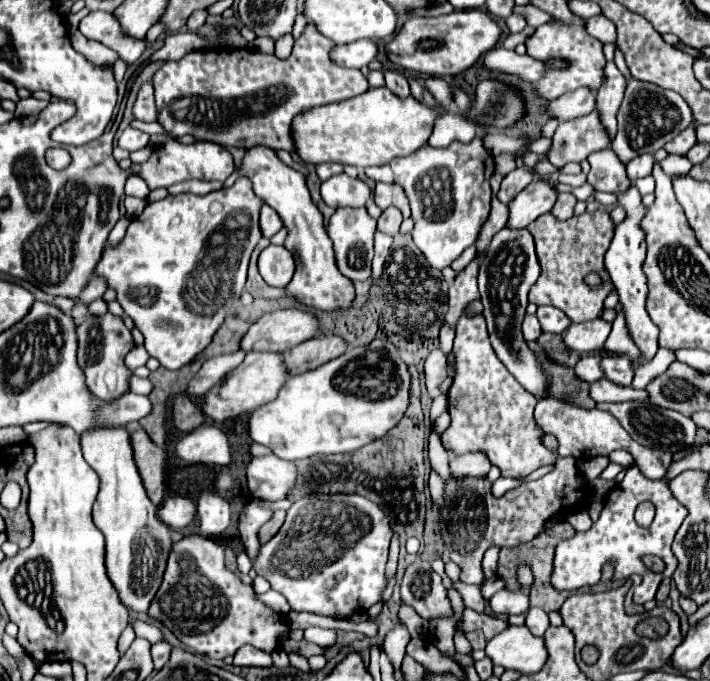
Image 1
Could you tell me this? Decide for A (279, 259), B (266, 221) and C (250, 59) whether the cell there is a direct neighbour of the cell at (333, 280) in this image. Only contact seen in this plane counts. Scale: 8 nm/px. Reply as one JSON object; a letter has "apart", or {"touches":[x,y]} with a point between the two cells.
{"A":{"touches":[294,261]},"B":{"touches":[276,213]},"C":{"touches":[260,144]}}

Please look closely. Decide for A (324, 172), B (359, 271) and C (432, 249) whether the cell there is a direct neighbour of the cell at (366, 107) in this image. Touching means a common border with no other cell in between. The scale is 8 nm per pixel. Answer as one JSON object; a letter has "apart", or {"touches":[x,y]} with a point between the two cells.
{"A":{"touches":[331,162]},"B":"apart","C":{"touches":[408,154]}}

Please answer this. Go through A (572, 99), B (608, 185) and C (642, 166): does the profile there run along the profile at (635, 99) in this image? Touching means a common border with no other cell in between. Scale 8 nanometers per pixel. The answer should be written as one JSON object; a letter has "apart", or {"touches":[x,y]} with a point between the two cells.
{"A":"apart","B":{"touches":[617,155]},"C":{"touches":[640,155]}}

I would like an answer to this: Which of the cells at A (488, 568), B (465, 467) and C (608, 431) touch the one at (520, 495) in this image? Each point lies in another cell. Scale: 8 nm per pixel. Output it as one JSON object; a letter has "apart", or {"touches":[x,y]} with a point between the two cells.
{"A":{"touches":[481,561]},"B":{"touches":[467,475]},"C":{"touches":[568,456]}}

